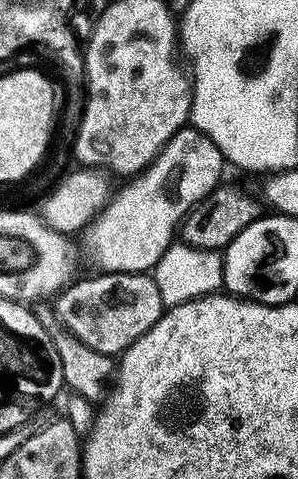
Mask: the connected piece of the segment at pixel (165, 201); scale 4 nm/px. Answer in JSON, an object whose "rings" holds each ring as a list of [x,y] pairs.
{"rings":[[[193,126],[179,129],[141,174],[131,177],[128,184],[118,192],[116,190],[98,214],[83,227],[80,239],[89,262],[103,273],[145,273],[155,269],[173,245],[183,219],[199,202],[215,193],[223,168],[226,168],[225,158],[207,134]]]}

